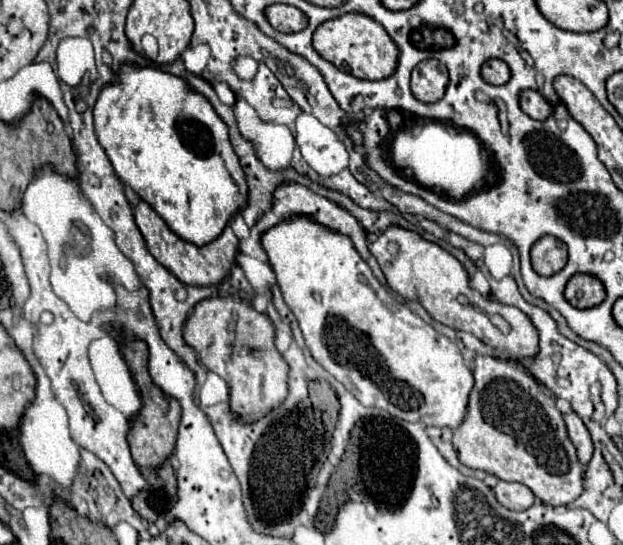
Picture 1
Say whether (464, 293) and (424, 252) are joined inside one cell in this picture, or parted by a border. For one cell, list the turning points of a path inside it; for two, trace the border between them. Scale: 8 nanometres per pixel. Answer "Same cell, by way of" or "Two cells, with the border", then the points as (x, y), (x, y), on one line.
Same cell, by way of (442, 279)

